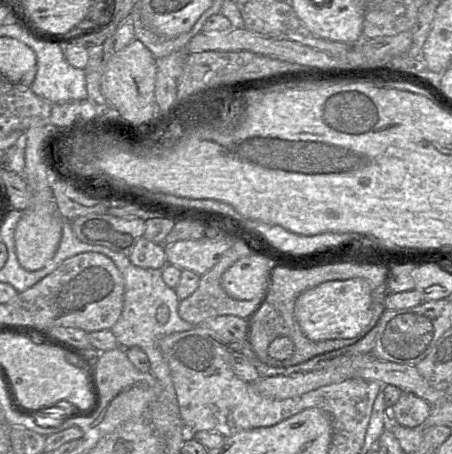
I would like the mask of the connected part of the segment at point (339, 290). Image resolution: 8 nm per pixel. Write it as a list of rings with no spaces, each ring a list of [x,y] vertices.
[[[362,278],[321,283],[297,297],[294,316],[305,336],[313,341],[354,338],[369,327],[372,319],[371,286]]]

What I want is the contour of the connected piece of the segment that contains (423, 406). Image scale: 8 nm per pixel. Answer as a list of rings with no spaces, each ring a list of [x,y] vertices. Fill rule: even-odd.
[[[402,391],[397,402],[389,410],[393,416],[393,423],[417,428],[428,418],[431,407],[432,405],[415,394]]]

